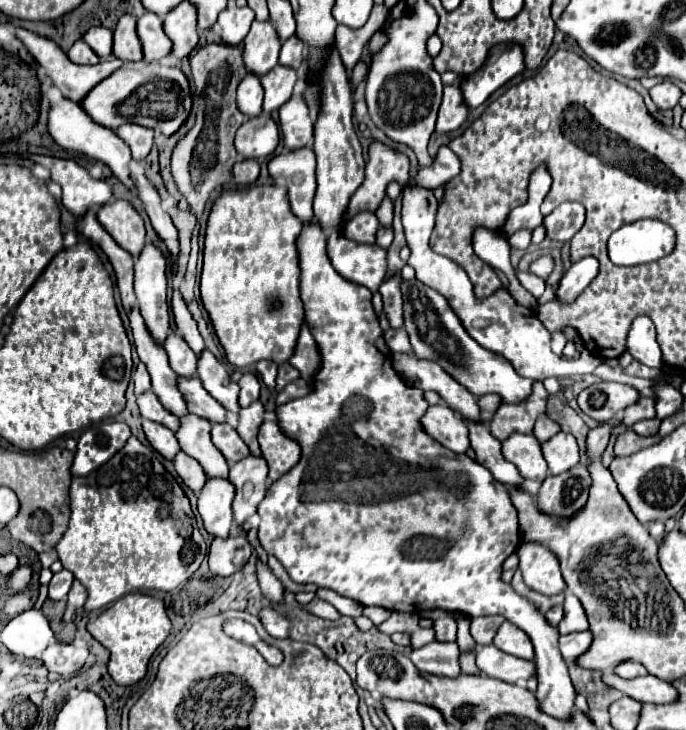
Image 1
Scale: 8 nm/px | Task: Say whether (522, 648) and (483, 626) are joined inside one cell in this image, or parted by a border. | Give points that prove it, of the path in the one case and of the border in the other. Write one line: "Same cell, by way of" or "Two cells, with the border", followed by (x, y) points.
Two cells, with the border (493, 644), (494, 637), (496, 636), (498, 629), (504, 624), (504, 621), (507, 620)

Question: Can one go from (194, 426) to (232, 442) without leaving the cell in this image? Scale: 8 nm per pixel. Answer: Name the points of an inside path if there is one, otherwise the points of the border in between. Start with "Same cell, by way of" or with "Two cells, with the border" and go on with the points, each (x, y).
Two cells, with the border (213, 424), (211, 430), (212, 441), (220, 449), (225, 460), (230, 465)

